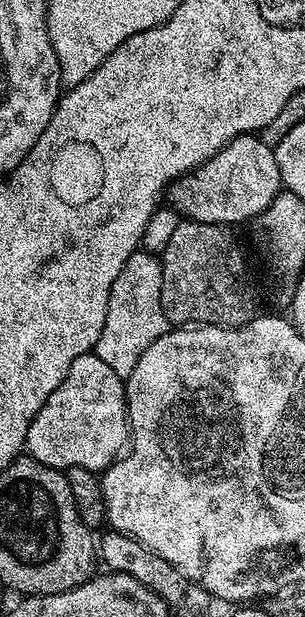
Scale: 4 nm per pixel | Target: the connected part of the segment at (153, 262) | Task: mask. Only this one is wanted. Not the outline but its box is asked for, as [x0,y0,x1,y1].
[94,250,170,377]

